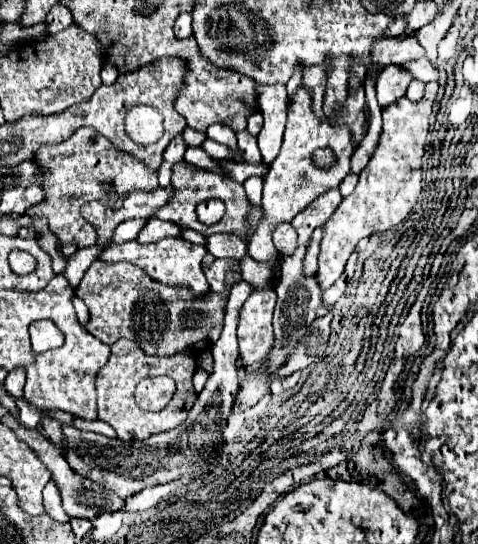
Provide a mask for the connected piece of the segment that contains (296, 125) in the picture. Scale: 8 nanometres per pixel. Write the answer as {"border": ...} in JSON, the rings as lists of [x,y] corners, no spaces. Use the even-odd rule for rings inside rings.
{"border":[[[304,84],[298,86],[294,96],[288,100],[288,122],[284,132],[284,144],[278,158],[270,164],[270,172],[264,180],[264,196],[262,196],[262,220],[256,232],[250,238],[248,254],[258,262],[274,262],[278,258],[278,250],[274,250],[272,232],[282,222],[292,222],[298,212],[302,212],[310,202],[314,202],[320,194],[338,188],[342,180],[350,174],[350,158],[356,150],[352,142],[352,132],[348,126],[336,124],[334,120],[322,120],[312,112],[312,92]],[[316,148],[332,148],[338,156],[338,162],[330,170],[318,170],[312,164],[312,152]]]}

